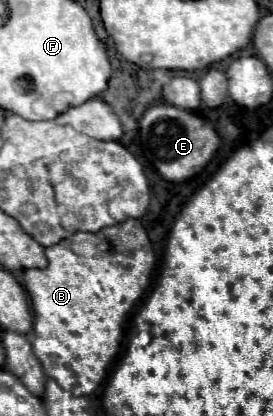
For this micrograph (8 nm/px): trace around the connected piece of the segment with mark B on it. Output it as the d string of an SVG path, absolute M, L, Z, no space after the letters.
M126 219L118 225L100 229L98 233L78 231L70 239L64 239L52 247L46 247L48 267L46 269L26 269L24 283L34 314L32 329L32 347L36 357L40 359L46 383L48 379L56 379L62 389L72 391L76 397L90 395L104 379L106 367L112 357L118 353L122 339L122 323L136 303L136 299L146 289L156 257L150 247L148 235L138 219Z

